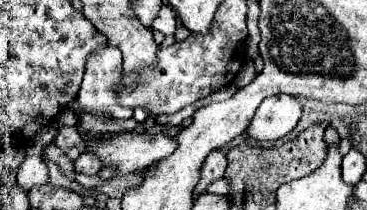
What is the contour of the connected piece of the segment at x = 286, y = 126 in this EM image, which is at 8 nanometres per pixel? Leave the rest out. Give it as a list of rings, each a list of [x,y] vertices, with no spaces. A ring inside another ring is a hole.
[[[271,95],[255,111],[247,135],[257,141],[275,141],[295,129],[303,115],[301,99],[293,95]]]

